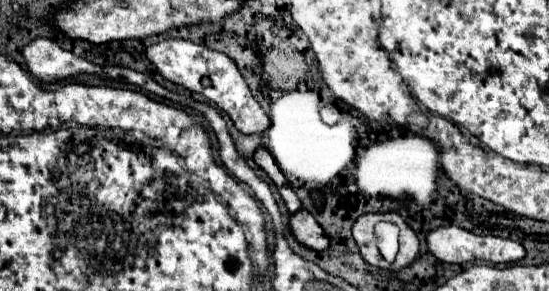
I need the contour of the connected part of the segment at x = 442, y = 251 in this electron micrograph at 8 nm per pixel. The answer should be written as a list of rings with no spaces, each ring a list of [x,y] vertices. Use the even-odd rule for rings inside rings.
[[[438,227],[426,235],[426,243],[430,253],[444,263],[468,263],[468,261],[488,261],[494,265],[508,265],[514,261],[520,261],[524,257],[524,247],[510,239],[500,237],[480,237],[470,231],[464,231],[460,227]]]

